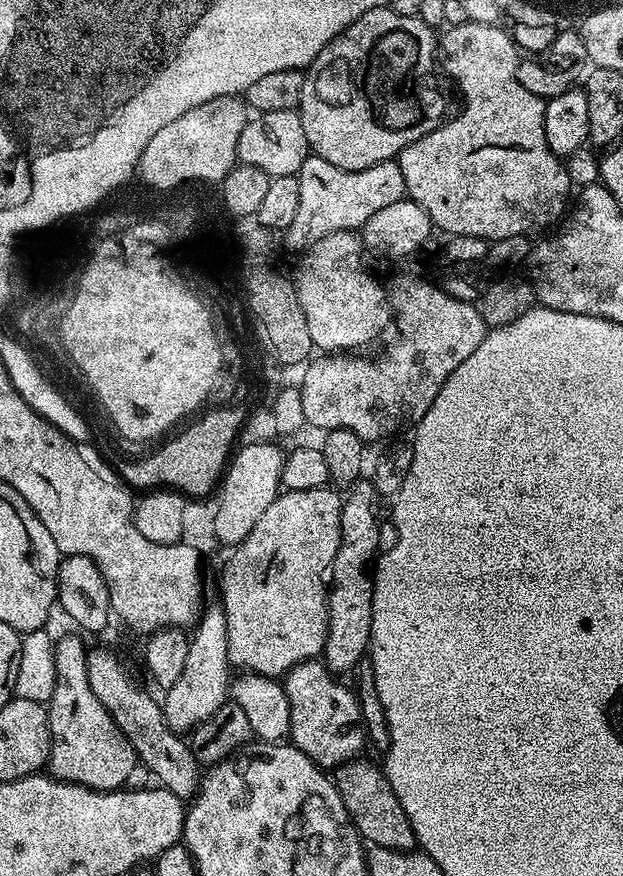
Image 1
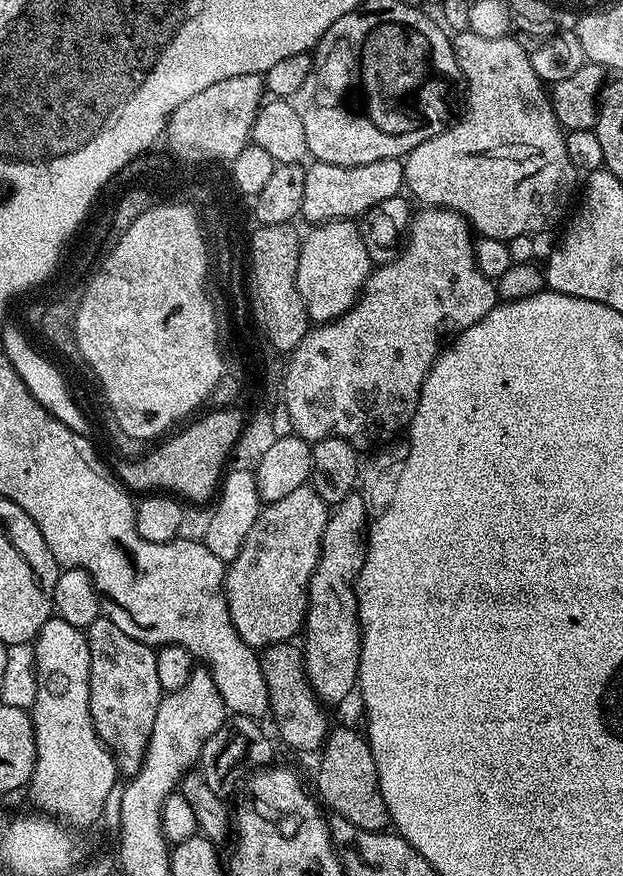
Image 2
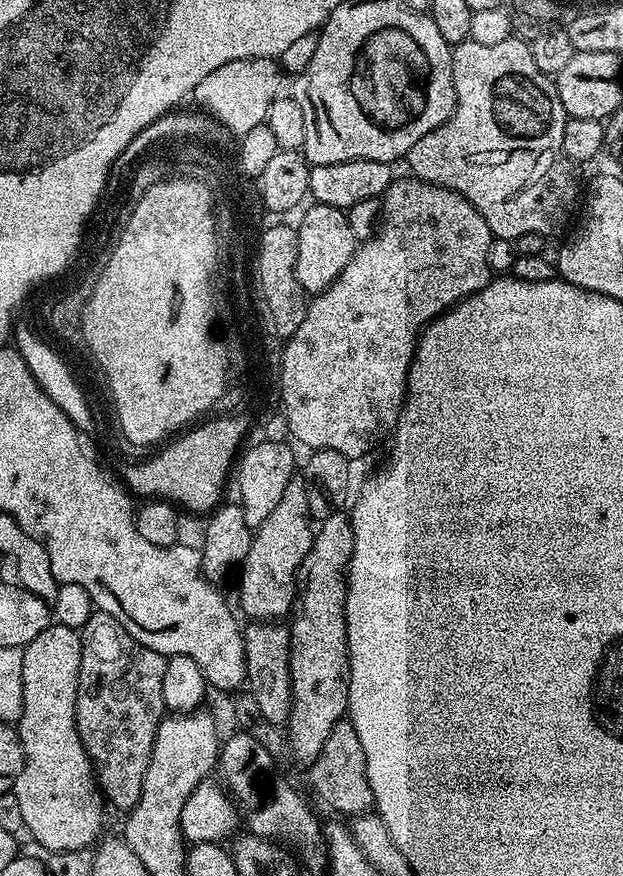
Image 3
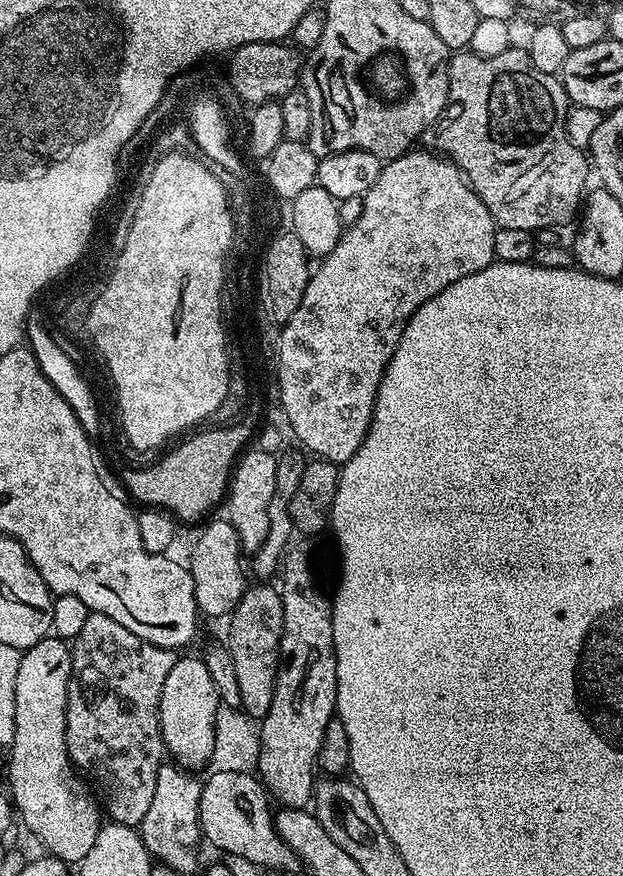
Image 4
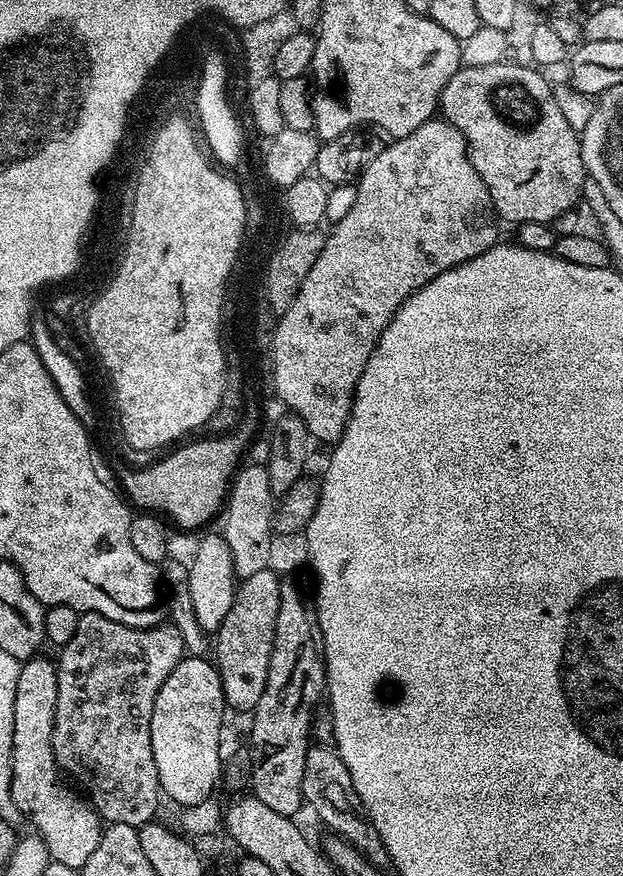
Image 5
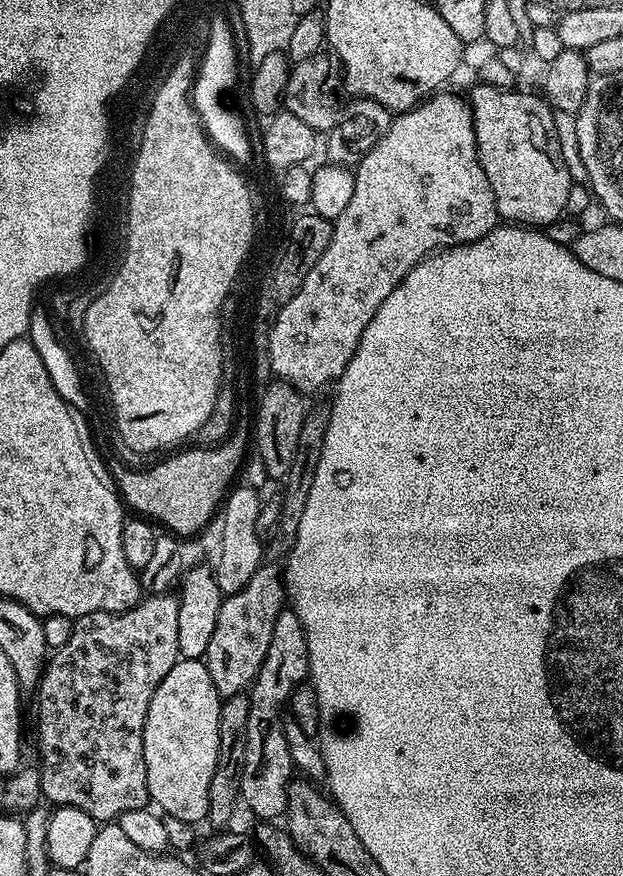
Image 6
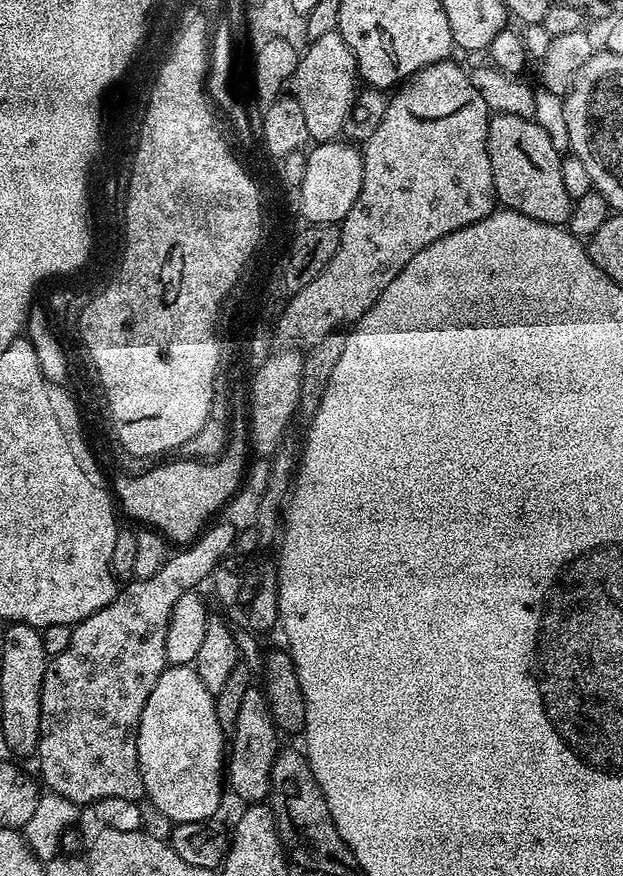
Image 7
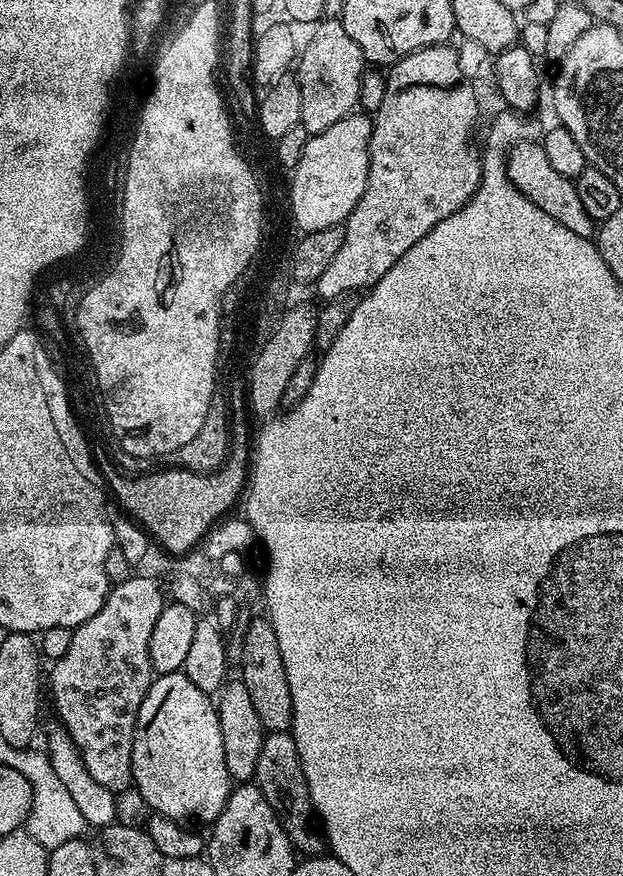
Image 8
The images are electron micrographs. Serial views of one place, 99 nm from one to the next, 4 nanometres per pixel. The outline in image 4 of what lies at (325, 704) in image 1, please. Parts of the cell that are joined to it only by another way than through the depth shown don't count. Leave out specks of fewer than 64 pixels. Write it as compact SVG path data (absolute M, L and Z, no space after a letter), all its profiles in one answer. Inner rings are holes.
M256 582L253 586L245 587L244 597L238 602L238 606L232 611L228 624L228 636L226 643L230 650L230 658L234 658L234 671L238 677L238 690L242 693L242 702L239 707L246 715L251 716L253 721L259 722L270 710L270 702L274 698L274 686L276 685L276 670L280 666L280 639L282 638L282 598L271 583Z

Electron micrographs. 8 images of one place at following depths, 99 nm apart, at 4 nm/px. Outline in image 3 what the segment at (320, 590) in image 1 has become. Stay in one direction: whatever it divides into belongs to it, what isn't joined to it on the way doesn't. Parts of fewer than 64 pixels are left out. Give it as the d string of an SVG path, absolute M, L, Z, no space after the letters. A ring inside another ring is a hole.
M293 478L279 499L278 506L252 533L250 550L239 565L240 608L252 622L276 622L291 613L296 603L296 571L312 545L314 521L306 506L303 479Z

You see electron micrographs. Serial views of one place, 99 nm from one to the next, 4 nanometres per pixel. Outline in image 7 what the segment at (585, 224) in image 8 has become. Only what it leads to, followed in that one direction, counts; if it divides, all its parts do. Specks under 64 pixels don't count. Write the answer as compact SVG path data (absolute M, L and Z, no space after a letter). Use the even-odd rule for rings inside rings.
M500 112L493 115L488 122L488 153L490 154L490 170L492 171L492 188L496 199L505 208L513 208L515 212L526 214L526 218L534 218L547 224L567 225L574 201L566 194L566 185L562 182L560 162L561 153L556 152L550 142L549 134L542 130L538 122L527 116L518 116L515 112Z

